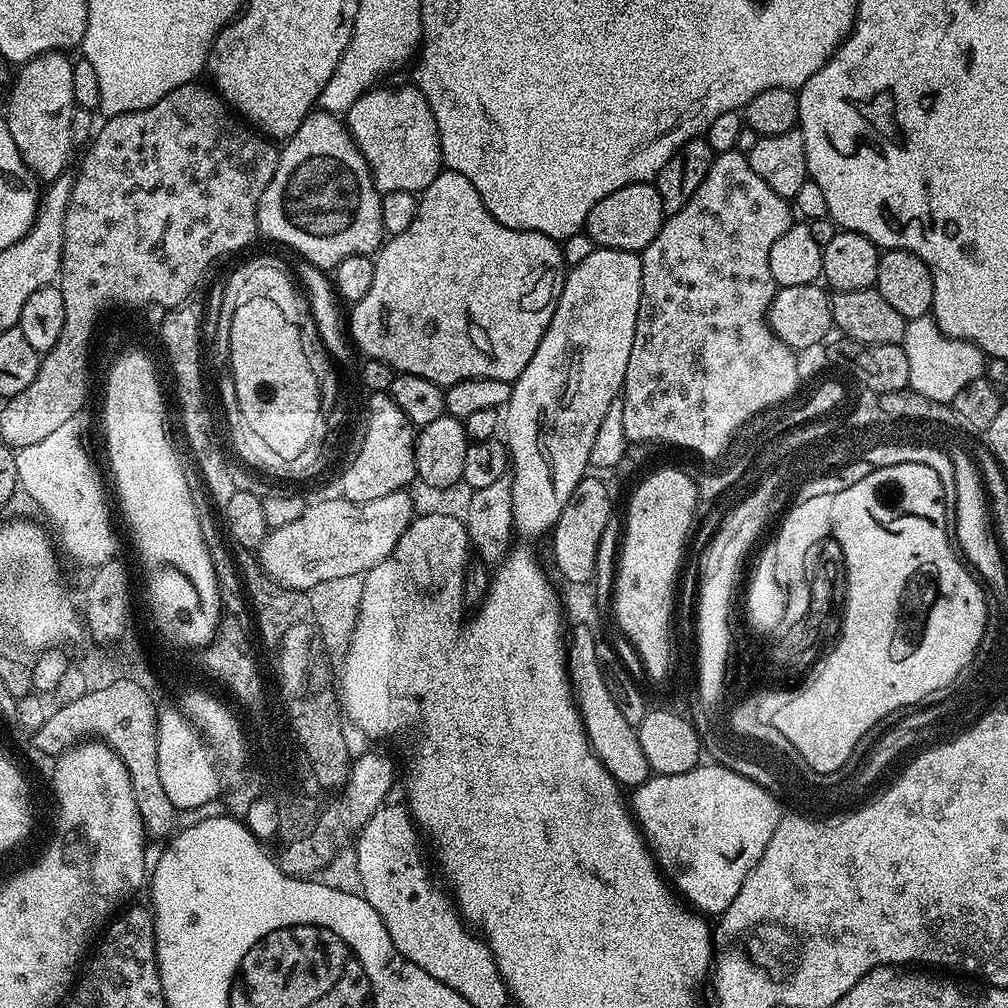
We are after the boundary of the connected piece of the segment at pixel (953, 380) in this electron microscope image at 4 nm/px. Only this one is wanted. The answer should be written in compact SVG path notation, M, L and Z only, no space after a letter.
M931 315L908 321L904 335L906 359L910 361L910 382L913 392L939 404L951 405L954 394L969 382L981 379L986 372L986 357L977 344L948 336L936 325Z

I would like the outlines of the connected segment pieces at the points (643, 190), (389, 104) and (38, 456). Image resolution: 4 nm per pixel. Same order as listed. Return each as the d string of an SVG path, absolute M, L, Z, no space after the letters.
M655 183L631 184L622 186L622 190L614 190L614 194L606 194L606 198L596 203L588 215L586 235L596 248L613 248L639 254L646 246L650 246L650 242L654 242L665 219L662 198Z
M372 87L350 106L346 114L348 133L366 158L380 193L406 190L419 194L442 170L438 126L430 102L426 102L419 88L384 87Z
M71 420L66 422L65 425L58 426L56 430L49 435L49 437L44 438L38 443L35 443L31 446L26 446L17 449L16 458L15 458L15 470L16 470L16 479L17 483L24 487L28 491L30 497L32 497L33 505L39 510L39 508L47 514L47 516L52 520L53 524L58 530L58 536L63 548L76 560L82 564L90 566L89 568L97 568L108 563L110 560L113 560L117 557L118 544L116 542L116 534L112 530L112 522L110 520L110 512L108 510L108 504L104 500L104 490L102 488L102 480L100 474L90 458L82 440L82 434L80 432L79 423L76 420Z

